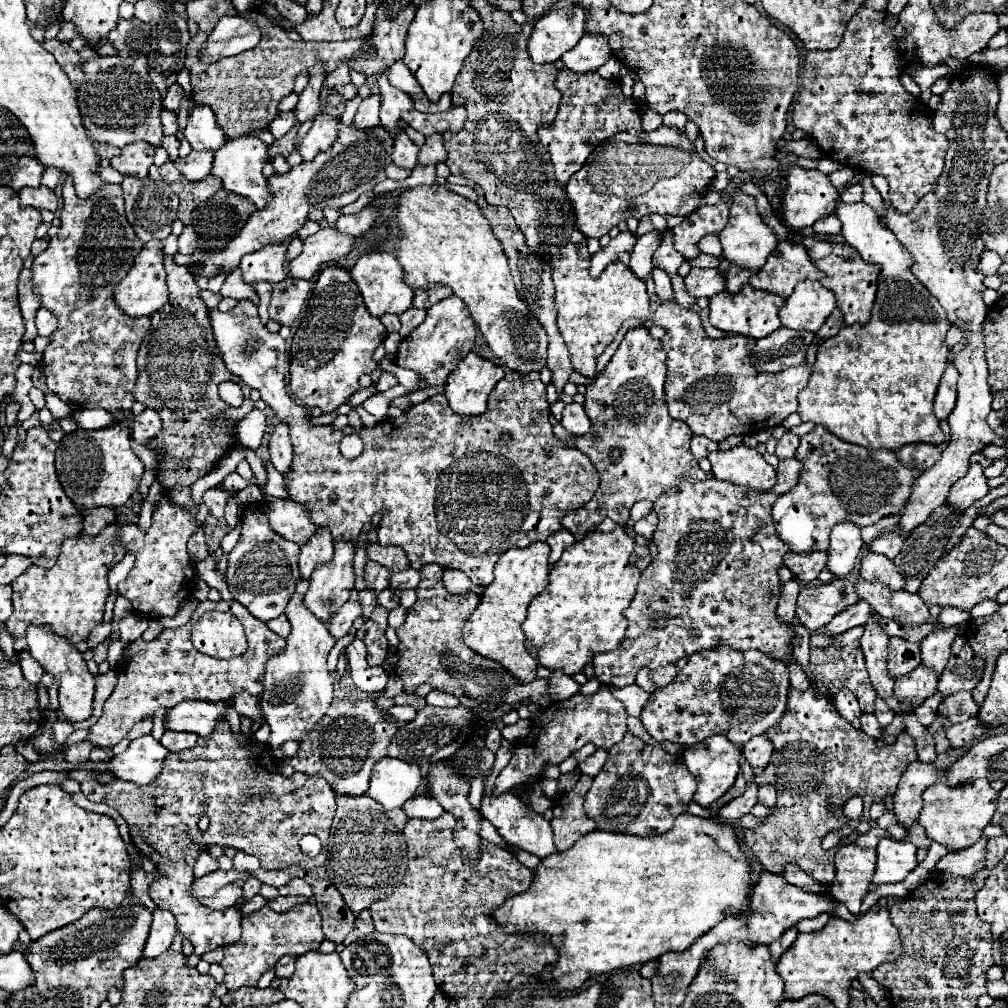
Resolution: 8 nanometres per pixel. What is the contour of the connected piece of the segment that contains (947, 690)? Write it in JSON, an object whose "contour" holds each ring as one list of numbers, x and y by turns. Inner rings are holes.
{"contour":[[957,637,951,647,951,659,939,677,937,691,947,697,957,691,973,691,983,677,983,659,975,659,965,637]]}

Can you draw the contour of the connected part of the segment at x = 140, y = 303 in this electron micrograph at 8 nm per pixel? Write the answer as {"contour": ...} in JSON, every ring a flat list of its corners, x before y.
{"contour":[[149,241,143,245,141,253,135,257,131,271,125,279,115,287,115,303,129,317,145,317,157,311,167,301,167,285,165,285,165,269,163,269,163,247,159,241]]}

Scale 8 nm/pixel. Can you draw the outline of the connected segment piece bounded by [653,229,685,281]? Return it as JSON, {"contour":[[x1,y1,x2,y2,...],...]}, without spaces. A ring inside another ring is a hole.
{"contour":[[667,229,667,231,663,233,661,245,659,245,659,249,655,251,653,259,669,273,671,281,675,281,675,279,679,277,679,275,677,275,677,269,681,267,681,263,683,263,685,259,683,259,683,257,675,251,675,247,673,247,673,231,671,231,671,229]]}

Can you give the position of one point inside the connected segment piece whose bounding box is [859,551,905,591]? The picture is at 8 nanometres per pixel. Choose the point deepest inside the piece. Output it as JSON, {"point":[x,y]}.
{"point":[873,567]}

